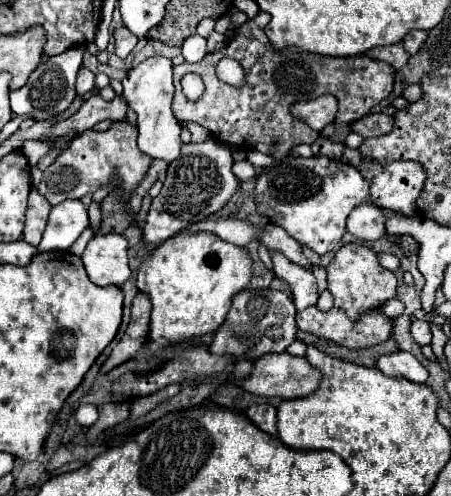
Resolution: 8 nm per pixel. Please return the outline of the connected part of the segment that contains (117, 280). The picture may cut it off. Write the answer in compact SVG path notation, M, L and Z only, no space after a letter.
M96 234L82 254L90 280L98 286L122 286L130 278L126 250L124 236Z

